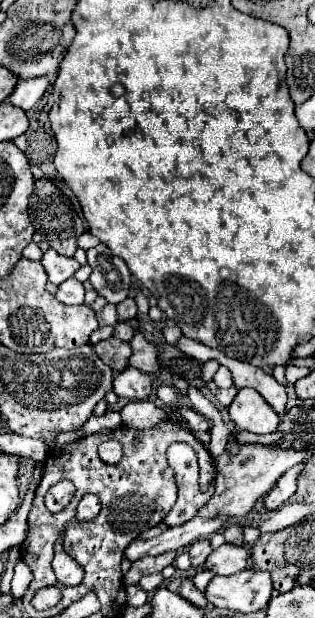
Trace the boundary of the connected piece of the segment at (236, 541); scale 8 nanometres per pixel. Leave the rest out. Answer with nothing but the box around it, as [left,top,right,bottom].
[223,525,245,547]

